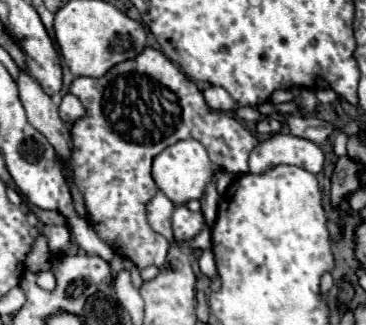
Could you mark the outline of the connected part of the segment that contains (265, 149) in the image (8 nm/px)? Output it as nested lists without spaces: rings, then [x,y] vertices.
[[[275,133],[267,141],[259,143],[249,155],[249,173],[267,173],[277,165],[297,165],[317,175],[323,171],[325,155],[315,143],[307,139]]]

